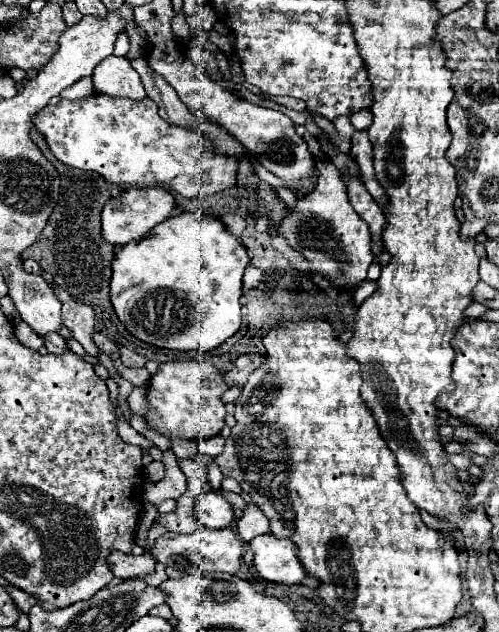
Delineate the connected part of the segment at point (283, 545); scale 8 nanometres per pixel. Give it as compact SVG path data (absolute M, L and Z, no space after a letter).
M259 535L251 543L253 563L261 579L269 583L295 585L307 575L297 559L297 547L289 539Z

